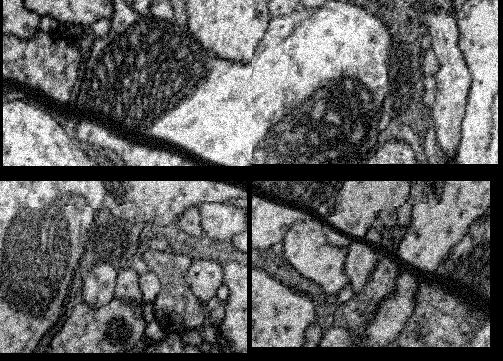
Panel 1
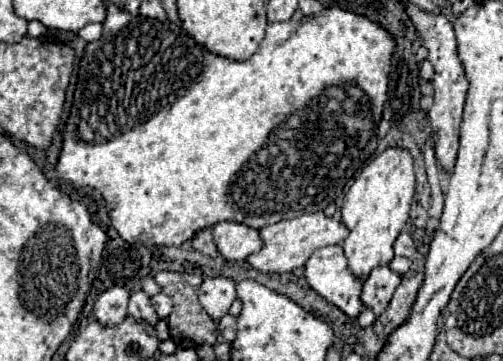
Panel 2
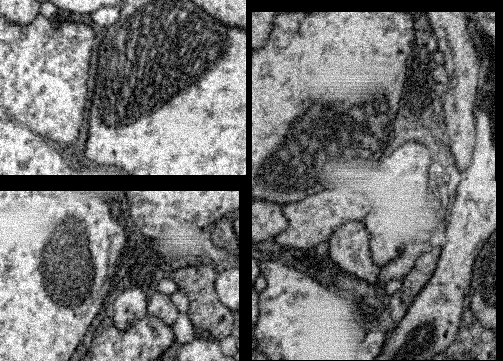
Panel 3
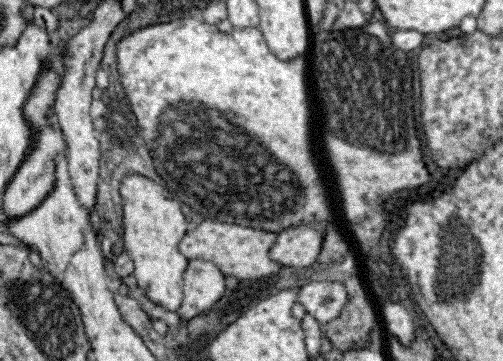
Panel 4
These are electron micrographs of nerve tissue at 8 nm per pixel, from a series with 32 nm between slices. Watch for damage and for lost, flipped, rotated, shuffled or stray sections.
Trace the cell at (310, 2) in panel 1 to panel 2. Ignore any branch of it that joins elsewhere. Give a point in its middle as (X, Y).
(307, 5)

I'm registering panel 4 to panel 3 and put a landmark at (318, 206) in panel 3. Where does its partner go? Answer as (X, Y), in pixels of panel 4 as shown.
(236, 240)

